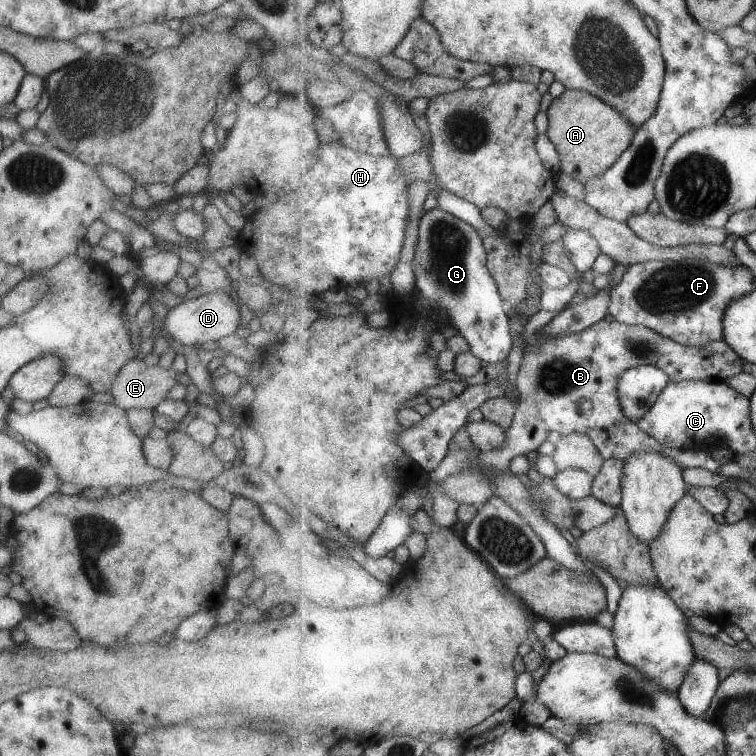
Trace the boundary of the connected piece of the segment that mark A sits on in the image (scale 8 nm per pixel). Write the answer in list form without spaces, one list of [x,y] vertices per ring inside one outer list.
[[[566,89],[554,98],[549,109],[547,133],[562,160],[562,172],[584,185],[593,177],[609,170],[631,146],[637,128],[622,112],[609,106],[590,92]]]

